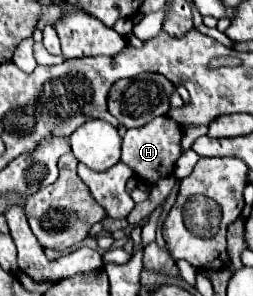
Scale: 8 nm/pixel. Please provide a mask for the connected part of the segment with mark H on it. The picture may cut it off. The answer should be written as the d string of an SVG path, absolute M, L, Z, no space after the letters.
M158 116L146 126L126 130L122 138L122 162L134 170L134 176L152 188L160 178L168 178L174 174L176 160L182 154L182 126L170 116Z

